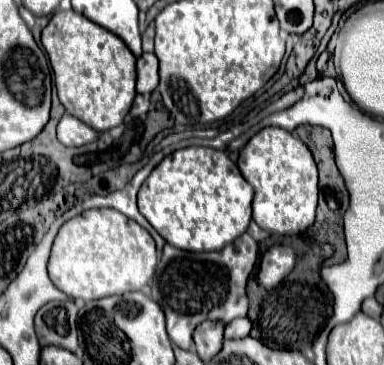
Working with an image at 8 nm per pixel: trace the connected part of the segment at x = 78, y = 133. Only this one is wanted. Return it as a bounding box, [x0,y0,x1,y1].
[58,113,98,147]

